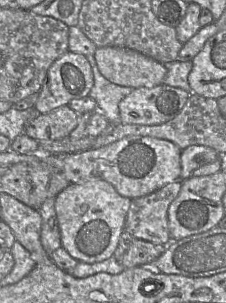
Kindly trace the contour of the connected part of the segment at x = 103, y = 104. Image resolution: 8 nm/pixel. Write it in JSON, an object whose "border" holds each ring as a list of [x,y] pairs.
{"border":[[[87,55],[93,73],[93,87],[89,92],[89,97],[97,103],[97,110],[104,114],[110,124],[120,123],[119,103],[134,88],[121,86],[107,80],[99,71],[93,55]]]}

